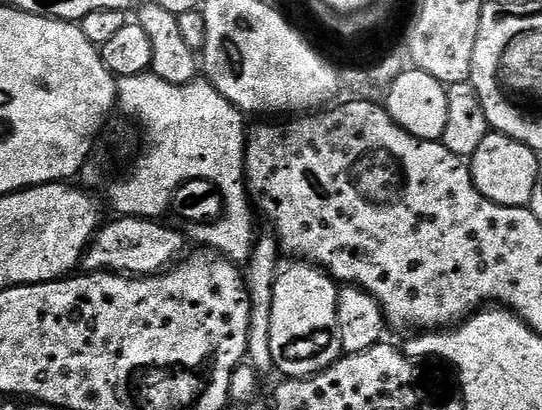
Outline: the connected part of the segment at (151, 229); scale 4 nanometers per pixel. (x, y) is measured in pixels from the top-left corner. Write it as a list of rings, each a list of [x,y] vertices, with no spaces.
[[[124,217],[113,219],[112,223],[104,222],[91,238],[91,244],[83,254],[81,267],[84,272],[110,271],[132,277],[158,275],[184,254],[182,233],[166,227],[166,222]]]

